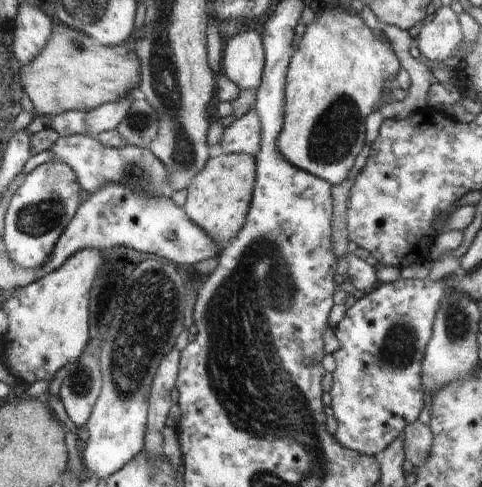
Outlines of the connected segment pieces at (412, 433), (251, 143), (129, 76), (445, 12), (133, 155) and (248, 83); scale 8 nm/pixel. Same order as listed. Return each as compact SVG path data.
M416 419L407 424L402 434L405 458L410 460L415 468L421 467L432 448L433 434L430 427Z
M254 110L236 119L224 129L221 139L223 152L246 153L255 157L260 150L260 128L261 124Z
M57 22L47 46L42 52L19 72L19 82L25 95L33 104L35 115L55 117L68 111L89 111L101 104L112 102L124 96L130 89L134 90L140 80L141 62L134 49L122 43L118 46L100 44L90 34L86 35L62 22Z
M449 6L440 7L415 39L415 52L423 60L443 62L460 55L463 34L456 12Z
M72 135L58 137L58 140L50 148L52 159L58 159L68 163L80 184L89 194L94 194L105 185L112 183L124 185L128 190L139 193L148 199L170 198L172 200L172 183L169 182L168 169L164 163L150 150L149 147L140 148L126 145L123 148L102 145L100 141L90 135Z
M243 30L224 42L222 50L223 73L241 91L254 90L263 75L265 54L260 31Z

